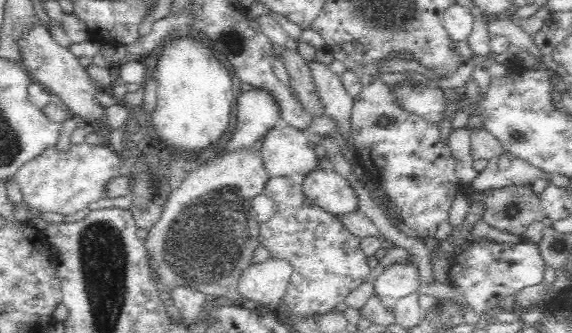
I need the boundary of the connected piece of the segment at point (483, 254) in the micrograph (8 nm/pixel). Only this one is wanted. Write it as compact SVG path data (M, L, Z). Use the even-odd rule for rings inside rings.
M523 237L518 243L500 243L486 238L471 239L470 245L462 251L450 270L451 279L460 286L467 297L470 309L476 314L484 314L497 307L497 302L507 296L519 292L528 286L541 284L544 280L546 262L542 256L540 243L530 242Z

